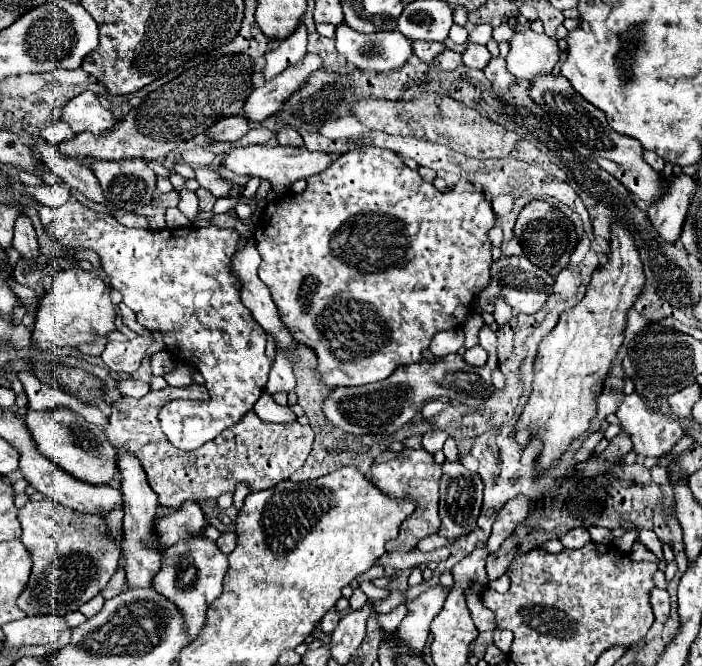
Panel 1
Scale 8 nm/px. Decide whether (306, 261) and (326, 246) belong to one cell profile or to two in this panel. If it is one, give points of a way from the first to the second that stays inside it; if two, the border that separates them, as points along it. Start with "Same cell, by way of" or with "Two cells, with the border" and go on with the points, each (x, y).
Same cell, by way of (316, 256)

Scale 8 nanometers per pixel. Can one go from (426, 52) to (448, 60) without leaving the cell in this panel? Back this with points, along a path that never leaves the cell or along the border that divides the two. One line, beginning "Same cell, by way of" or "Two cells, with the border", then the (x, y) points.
Two cells, with the border (434, 65), (433, 61), (435, 60), (435, 57), (443, 53), (443, 51), (445, 51), (446, 49)

